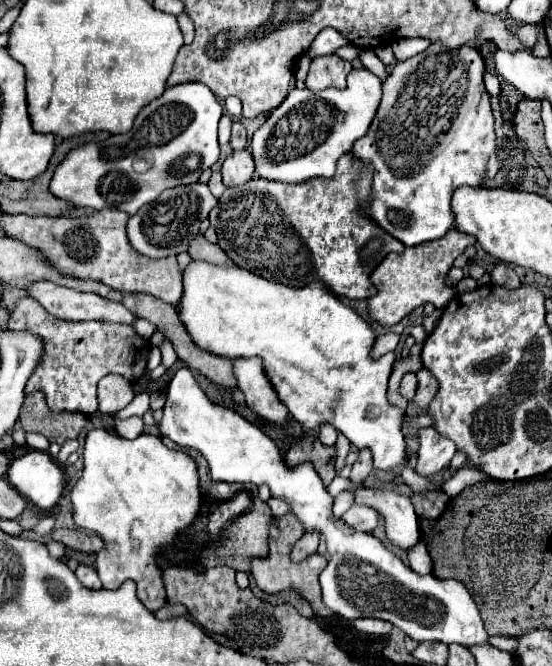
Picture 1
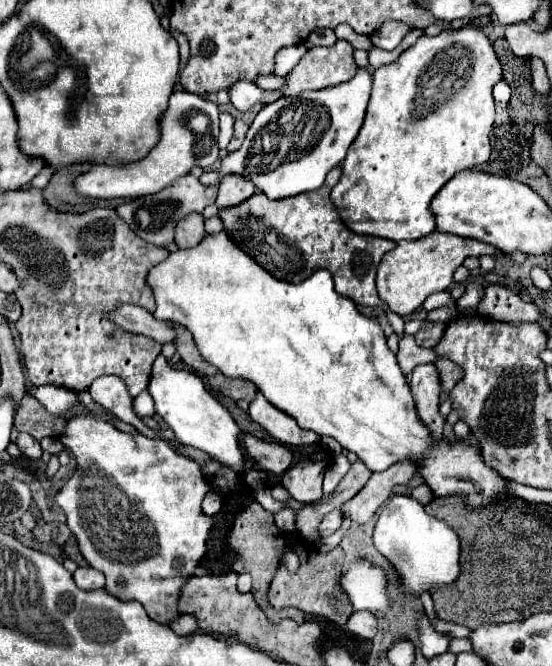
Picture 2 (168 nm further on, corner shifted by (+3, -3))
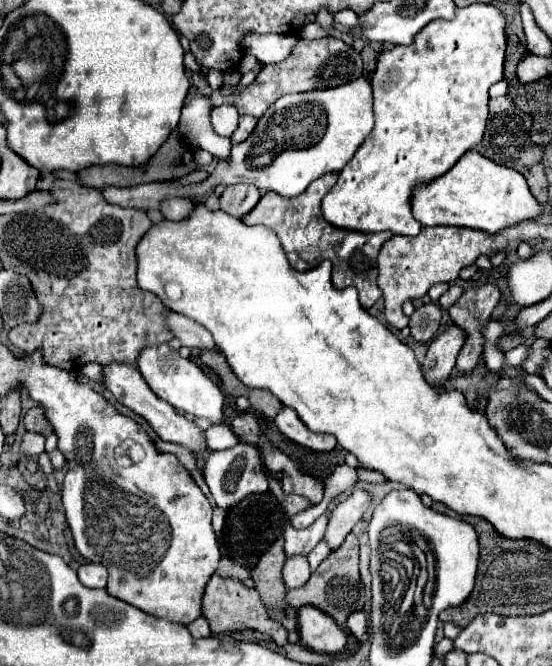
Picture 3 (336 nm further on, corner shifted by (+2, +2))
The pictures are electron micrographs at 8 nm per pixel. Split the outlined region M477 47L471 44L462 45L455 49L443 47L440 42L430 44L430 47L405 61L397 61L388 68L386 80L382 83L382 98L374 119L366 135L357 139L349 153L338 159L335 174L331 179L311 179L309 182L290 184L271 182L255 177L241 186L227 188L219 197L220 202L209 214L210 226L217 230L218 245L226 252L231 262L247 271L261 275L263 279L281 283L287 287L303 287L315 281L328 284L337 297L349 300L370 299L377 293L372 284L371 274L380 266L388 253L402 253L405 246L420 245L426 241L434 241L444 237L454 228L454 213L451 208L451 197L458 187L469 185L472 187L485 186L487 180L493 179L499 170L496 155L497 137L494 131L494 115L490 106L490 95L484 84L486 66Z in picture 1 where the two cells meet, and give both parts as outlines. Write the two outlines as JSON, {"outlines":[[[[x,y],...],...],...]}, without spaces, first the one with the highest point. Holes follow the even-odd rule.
{"outlines":[[[[440,42],[430,44],[430,47],[418,53],[405,61],[397,61],[393,66],[388,68],[386,80],[382,83],[382,98],[378,109],[375,112],[374,119],[366,135],[357,139],[352,146],[351,155],[353,159],[362,161],[370,166],[371,172],[371,193],[370,200],[367,202],[364,213],[366,217],[372,219],[379,227],[382,227],[386,233],[395,237],[405,246],[420,245],[426,241],[434,241],[444,237],[450,229],[454,228],[454,213],[451,208],[451,197],[458,187],[469,185],[472,187],[485,186],[487,180],[493,179],[499,170],[499,162],[496,155],[497,137],[494,131],[494,115],[490,106],[490,95],[484,84],[484,74],[486,66],[478,51],[477,47],[471,44],[462,45],[455,49],[443,47]]],[[[349,152],[338,159],[331,179],[317,178],[290,184],[255,177],[250,182],[222,192],[220,202],[210,211],[210,226],[217,230],[218,245],[231,262],[261,275],[263,279],[287,287],[303,287],[320,281],[328,284],[337,297],[370,299],[377,293],[371,280],[373,271],[388,253],[402,253],[405,248],[404,244],[386,233],[364,213],[370,200],[371,172],[370,166],[353,159]]]]}

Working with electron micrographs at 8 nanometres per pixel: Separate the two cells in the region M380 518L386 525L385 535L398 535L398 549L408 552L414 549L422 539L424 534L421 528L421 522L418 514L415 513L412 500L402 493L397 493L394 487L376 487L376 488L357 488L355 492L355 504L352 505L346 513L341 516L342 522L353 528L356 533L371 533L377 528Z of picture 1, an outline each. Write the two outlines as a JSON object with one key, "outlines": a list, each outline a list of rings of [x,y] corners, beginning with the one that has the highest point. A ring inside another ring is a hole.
{"outlines":[[[[376,487],[376,488],[357,488],[355,492],[355,504],[361,504],[362,506],[373,507],[377,510],[380,518],[383,520],[383,524],[386,525],[385,535],[398,535],[398,549],[408,552],[410,549],[414,549],[422,539],[424,534],[421,528],[421,522],[418,514],[415,513],[412,500],[402,493],[397,493],[394,487]]],[[[354,504],[341,516],[341,519],[343,523],[353,528],[356,533],[371,533],[377,528],[380,515],[373,507]]]]}

